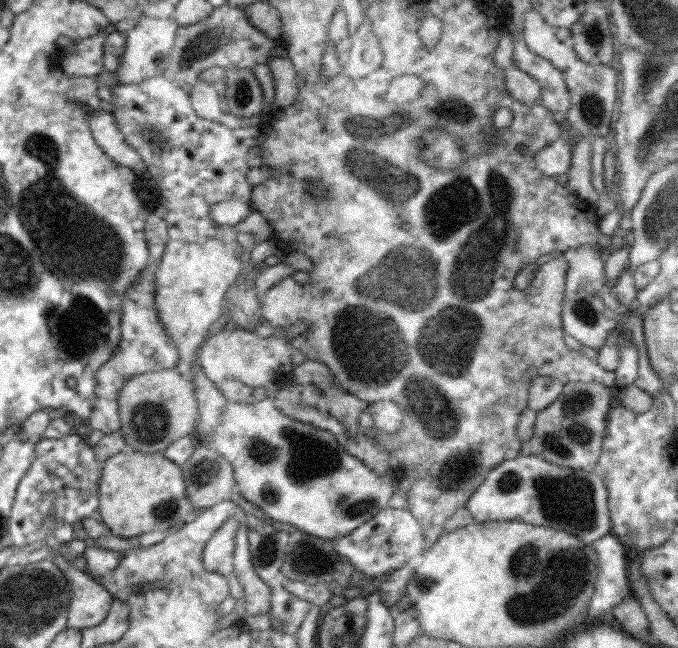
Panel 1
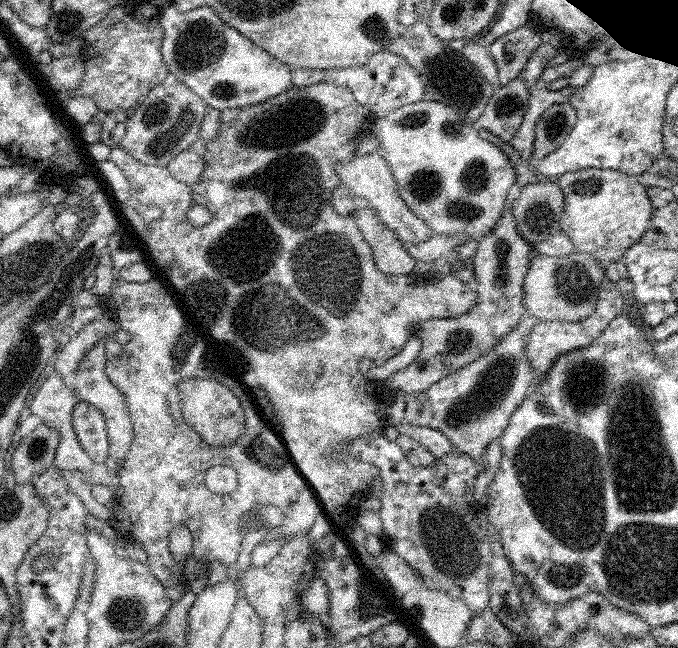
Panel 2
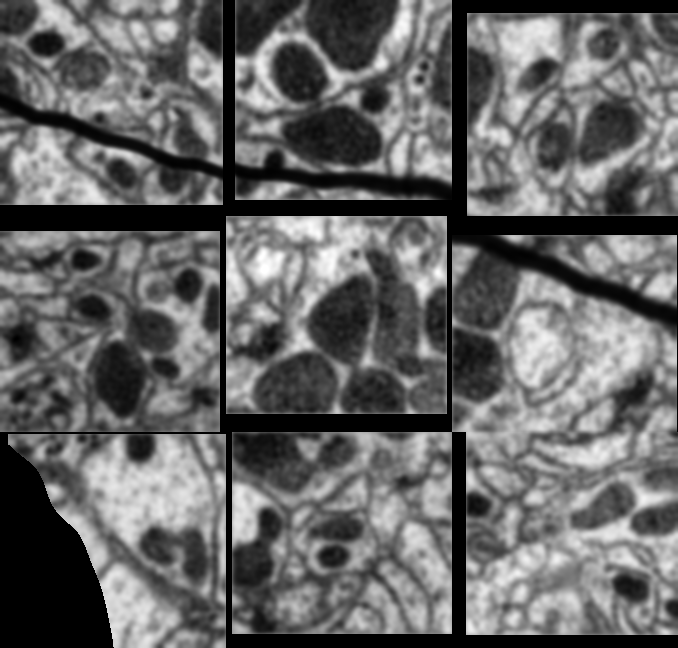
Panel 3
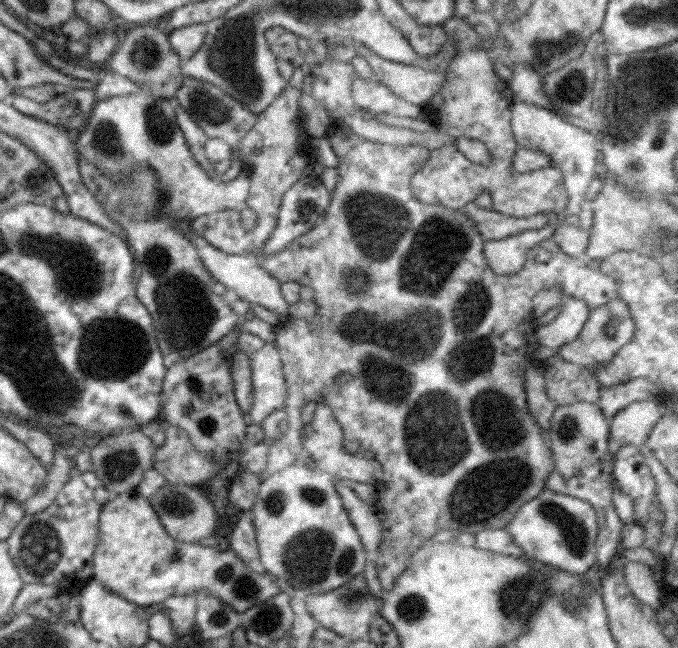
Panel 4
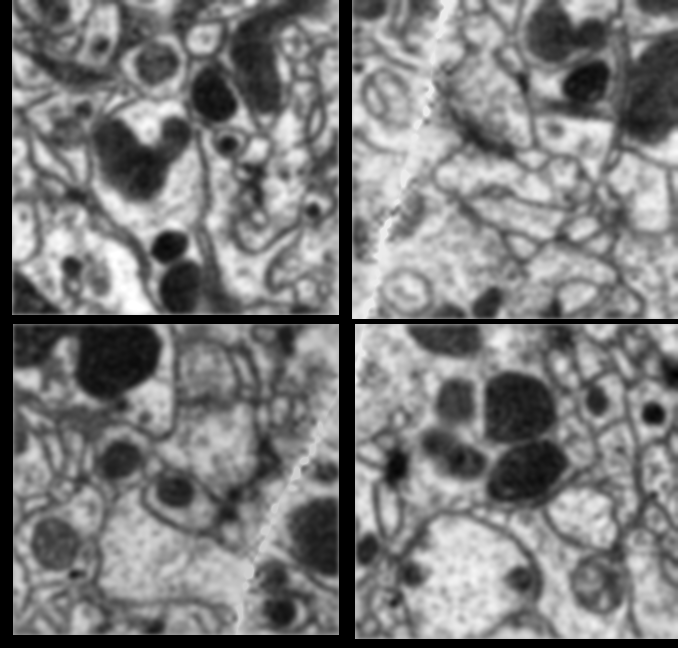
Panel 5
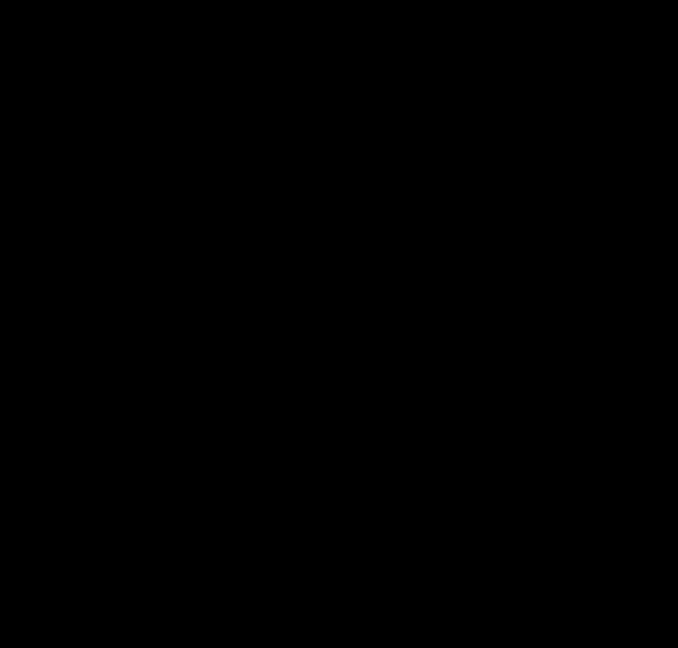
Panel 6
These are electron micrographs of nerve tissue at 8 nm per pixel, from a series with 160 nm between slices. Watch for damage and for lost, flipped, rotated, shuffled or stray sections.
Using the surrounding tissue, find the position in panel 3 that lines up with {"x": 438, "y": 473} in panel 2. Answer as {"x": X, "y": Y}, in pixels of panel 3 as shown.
{"x": 416, "y": 118}

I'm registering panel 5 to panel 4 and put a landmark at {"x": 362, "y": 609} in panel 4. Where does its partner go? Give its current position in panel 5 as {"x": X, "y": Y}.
{"x": 380, "y": 592}

